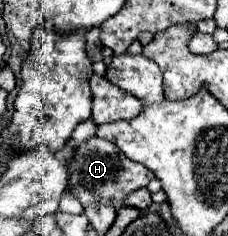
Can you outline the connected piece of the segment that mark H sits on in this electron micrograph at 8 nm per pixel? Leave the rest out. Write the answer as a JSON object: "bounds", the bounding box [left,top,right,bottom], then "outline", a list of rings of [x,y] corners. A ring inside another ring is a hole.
{"bounds":[68,137,154,207],"outline":[[[100,137],[88,139],[76,151],[74,163],[68,169],[70,169],[70,183],[74,185],[72,193],[80,199],[82,205],[104,201],[104,203],[112,203],[116,207],[122,207],[124,195],[128,195],[140,187],[146,187],[154,179],[154,173],[148,167],[130,161],[128,157],[124,157],[120,153],[120,149],[114,143],[100,139]]]}

